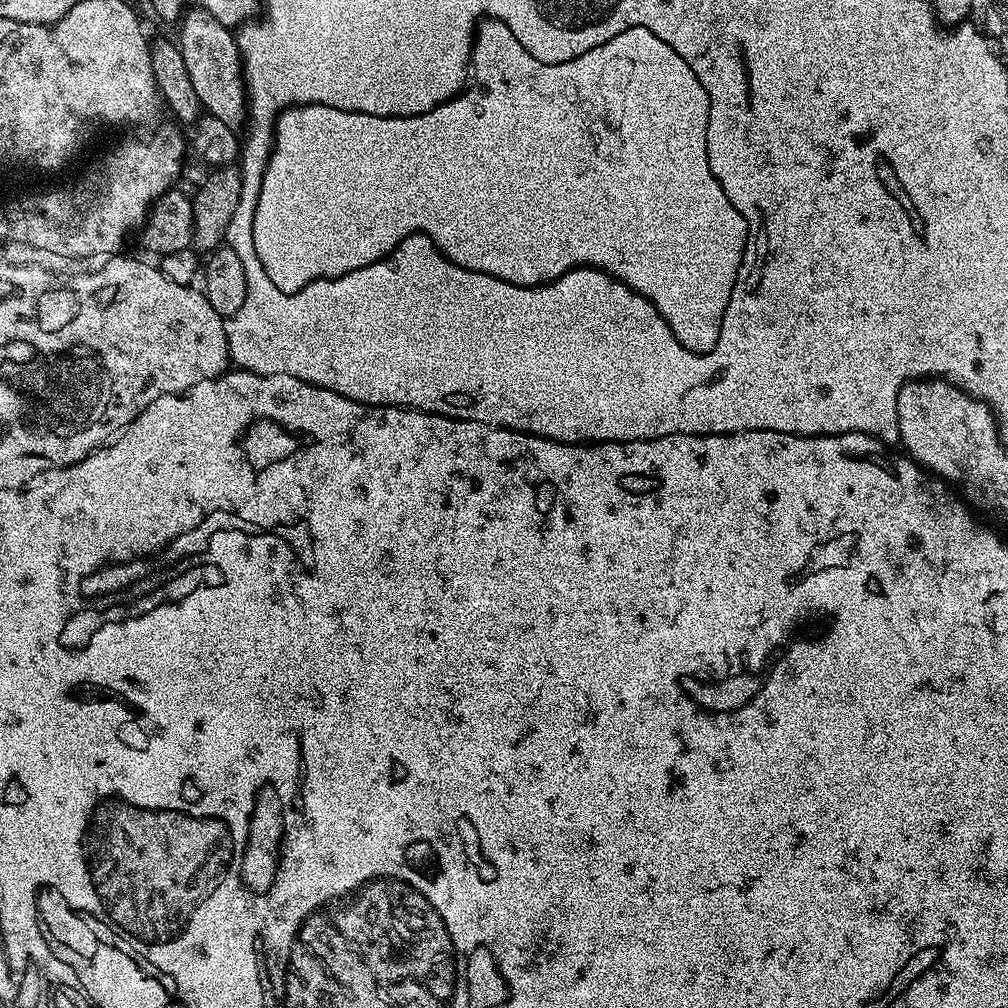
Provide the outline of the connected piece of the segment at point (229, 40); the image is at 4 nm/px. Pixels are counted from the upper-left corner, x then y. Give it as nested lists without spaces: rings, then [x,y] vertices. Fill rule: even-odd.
[[[189,8],[179,21],[180,36],[178,43],[182,62],[186,62],[186,71],[190,74],[190,82],[198,93],[200,107],[205,113],[218,118],[223,125],[235,130],[245,127],[248,114],[246,89],[244,86],[244,69],[240,48],[236,45],[233,29],[222,26],[210,14],[201,8]]]

